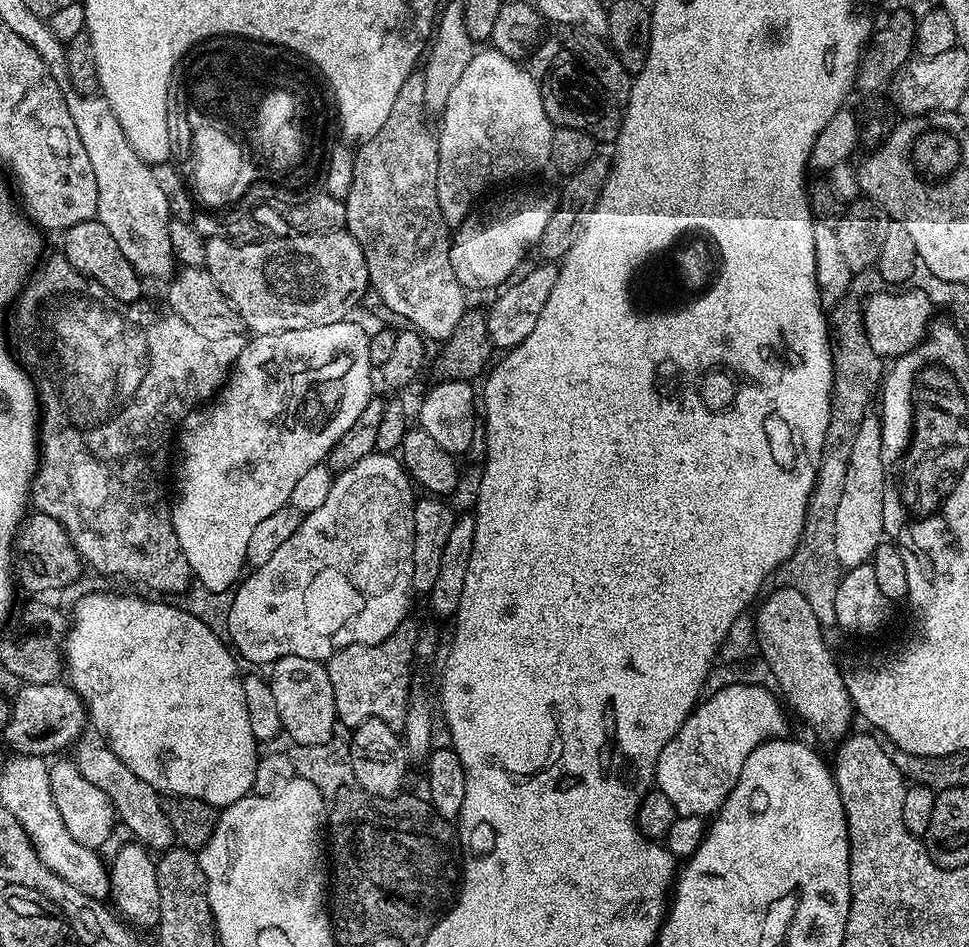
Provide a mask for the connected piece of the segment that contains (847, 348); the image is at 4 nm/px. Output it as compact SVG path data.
M865 270L853 275L850 286L844 291L844 295L835 301L836 309L830 312L830 328L834 333L834 379L832 381L832 417L826 430L826 438L822 446L822 458L816 471L816 481L812 487L812 493L806 506L802 534L798 538L795 550L790 558L785 560L778 569L781 581L786 582L787 587L798 590L806 603L813 608L814 615L822 626L835 625L834 597L838 594L838 586L842 569L838 562L838 550L834 546L834 522L838 522L838 502L842 502L842 490L846 490L846 470L850 466L850 454L854 446L854 438L858 438L858 426L862 426L862 418L870 410L871 402L881 387L886 371L885 361L874 349L870 347L870 338L866 338L866 326L864 325L864 301L873 296L875 292L885 287L882 274L876 270Z

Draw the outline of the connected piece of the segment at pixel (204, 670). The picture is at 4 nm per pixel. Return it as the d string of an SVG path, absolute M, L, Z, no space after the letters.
M92 592L77 602L76 613L73 614L72 620L70 616L70 627L62 641L67 683L84 699L91 727L96 727L93 729L103 735L112 753L122 762L126 762L126 766L130 766L130 770L134 770L134 774L138 774L142 782L154 786L161 794L202 798L202 802L223 810L253 791L255 766L258 761L258 741L250 730L250 718L246 715L242 671L240 672L239 666L236 665L237 657L233 649L223 639L220 641L216 637L215 630L206 621L199 620L194 613L187 612L184 608L163 604L163 599L148 599L152 600L143 600L140 596L115 596L112 592Z

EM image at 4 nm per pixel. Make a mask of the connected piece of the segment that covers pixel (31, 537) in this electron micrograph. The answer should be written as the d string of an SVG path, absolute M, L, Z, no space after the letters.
M35 511L22 523L16 538L13 541L15 558L13 559L14 578L28 592L42 594L44 592L56 592L72 585L84 570L84 564L63 526L50 515Z

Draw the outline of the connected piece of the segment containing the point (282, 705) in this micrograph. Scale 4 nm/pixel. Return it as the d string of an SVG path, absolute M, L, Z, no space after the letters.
M278 656L271 665L268 685L274 690L278 714L282 717L282 732L294 743L302 746L318 746L331 741L337 735L338 721L334 706L334 686L330 686L330 674L319 659L311 656Z

